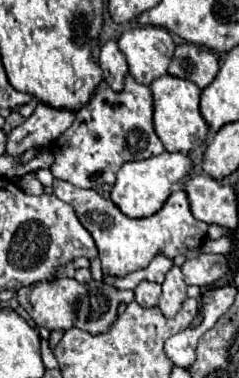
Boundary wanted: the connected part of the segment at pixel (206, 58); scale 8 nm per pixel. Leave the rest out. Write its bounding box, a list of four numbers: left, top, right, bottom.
[168,44,218,90]

